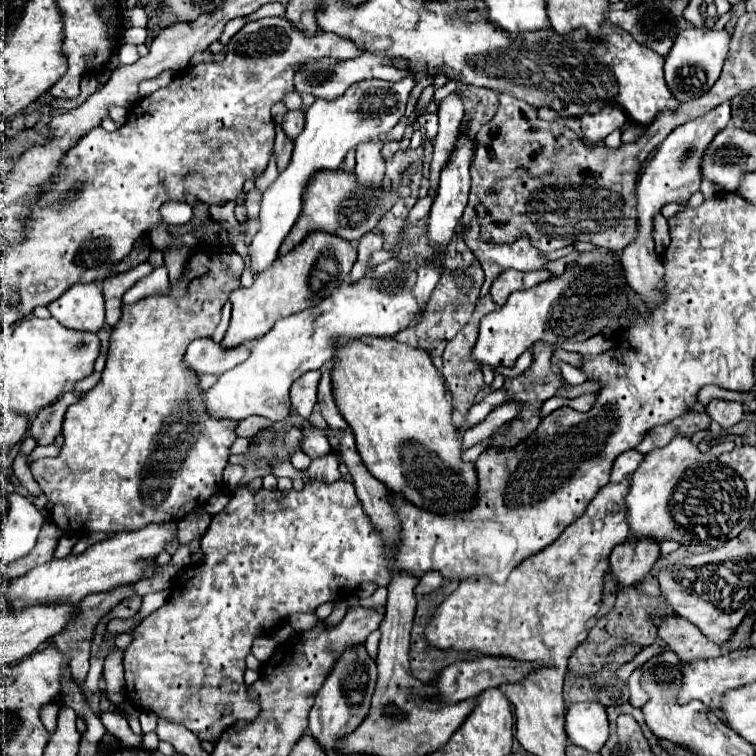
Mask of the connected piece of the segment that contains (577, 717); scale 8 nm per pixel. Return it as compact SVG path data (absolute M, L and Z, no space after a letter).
M597 701L575 703L567 709L567 735L573 745L599 753L609 739L609 719L605 707Z

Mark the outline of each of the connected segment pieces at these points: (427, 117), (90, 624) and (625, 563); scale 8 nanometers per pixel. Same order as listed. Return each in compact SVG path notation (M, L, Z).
M423 114L419 116L418 122L425 128L427 137L432 140L438 132L438 114Z
M133 585L115 587L115 591L105 591L99 595L89 595L87 599L81 601L81 611L75 617L75 621L55 637L55 645L61 651L71 653L69 665L77 685L85 681L89 671L89 653L95 625L105 613L109 613L115 605L119 605L123 599L129 599L131 595L135 595Z
M631 537L617 545L611 553L611 573L621 585L633 585L643 579L653 563L659 557L659 543L655 539L639 539L639 543L631 543Z

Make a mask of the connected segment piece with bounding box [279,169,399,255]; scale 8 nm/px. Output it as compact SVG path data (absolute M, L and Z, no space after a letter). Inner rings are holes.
M319 171L319 175L307 183L307 195L303 195L303 215L299 215L291 235L287 235L287 239L281 243L279 253L283 255L291 251L305 239L309 231L327 231L343 239L357 241L377 227L379 219L383 219L383 213L387 213L395 201L399 201L399 193L391 191L391 185L383 185L383 191L359 191L355 187L353 171Z

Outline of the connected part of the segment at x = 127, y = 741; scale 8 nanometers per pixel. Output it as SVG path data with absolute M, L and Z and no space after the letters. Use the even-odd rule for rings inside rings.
M103 711L103 713L99 715L99 719L101 719L101 723L105 725L107 733L115 735L115 737L121 741L123 747L129 747L129 749L139 747L139 743L141 743L141 739L143 739L143 733L141 733L141 735L135 735L135 733L129 729L127 719L125 719L119 711Z

